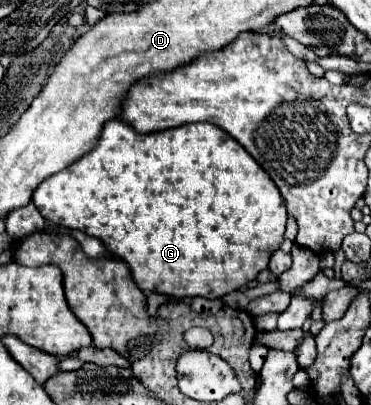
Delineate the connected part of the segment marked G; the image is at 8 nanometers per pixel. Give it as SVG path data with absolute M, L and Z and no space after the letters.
M113 119L105 123L101 137L97 139L95 147L85 153L81 159L77 159L73 165L67 169L47 177L33 193L33 203L37 205L39 213L57 225L63 225L67 229L79 229L95 239L101 239L101 243L107 247L109 253L115 257L123 259L129 263L133 279L141 291L153 291L153 293L163 293L171 295L177 299L185 297L205 297L205 299L219 299L227 293L233 293L253 281L257 273L267 269L269 257L273 251L277 251L283 243L283 233L285 233L285 221L287 221L287 209L281 199L281 193L277 191L275 183L261 171L261 167L255 163L255 159L225 131L211 123L193 123L193 125L181 125L175 129L159 131L159 133L149 133L149 135L139 135L119 119Z

